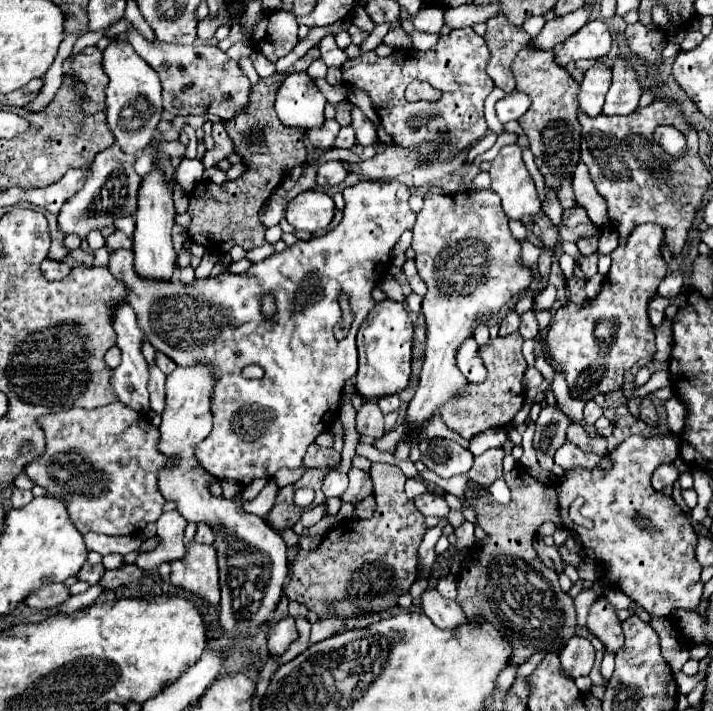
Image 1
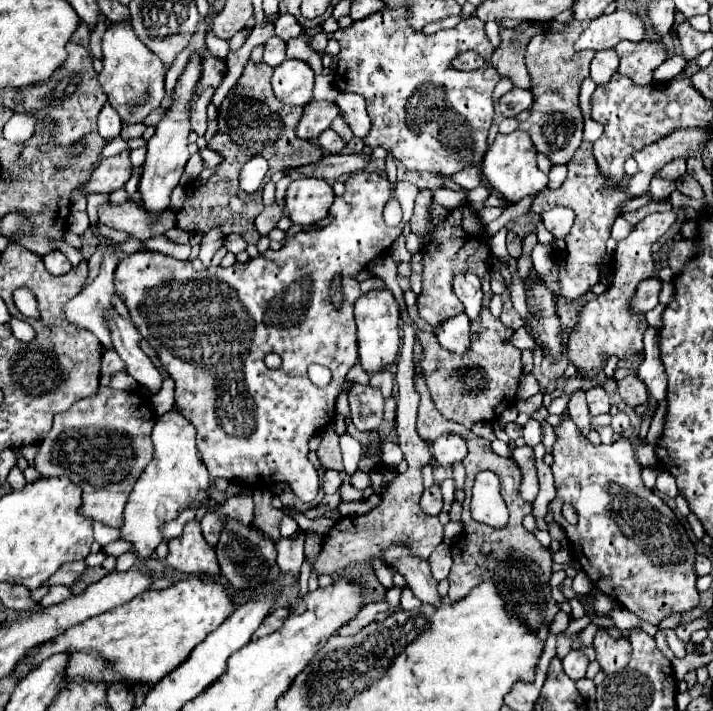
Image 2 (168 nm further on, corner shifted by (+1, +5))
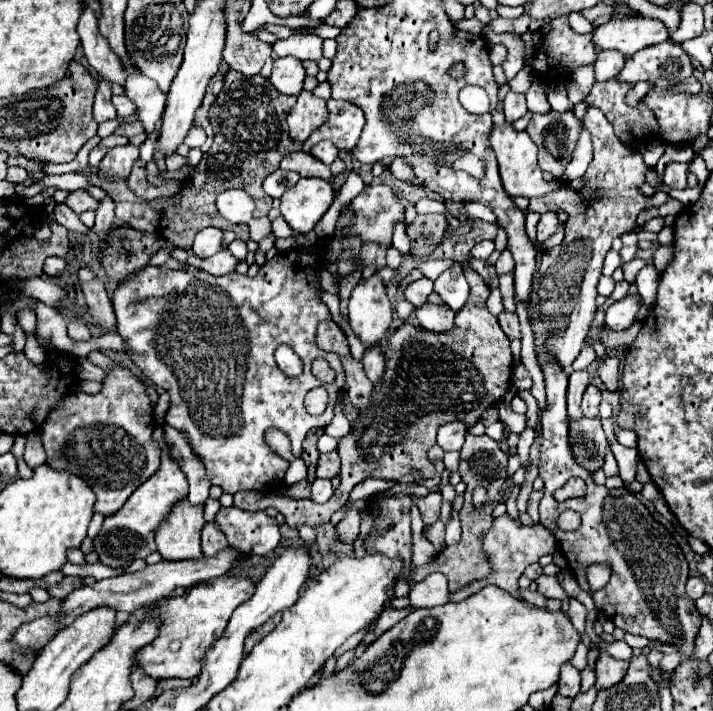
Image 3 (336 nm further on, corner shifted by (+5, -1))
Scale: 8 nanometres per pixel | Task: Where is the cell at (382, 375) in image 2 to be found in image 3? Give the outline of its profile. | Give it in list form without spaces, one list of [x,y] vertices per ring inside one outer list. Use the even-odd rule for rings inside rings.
[[[378,346],[372,348],[372,350],[366,350],[366,354],[362,358],[362,364],[364,364],[364,372],[366,372],[370,382],[378,382],[378,378],[382,378],[382,374],[384,374],[384,358],[382,358]]]

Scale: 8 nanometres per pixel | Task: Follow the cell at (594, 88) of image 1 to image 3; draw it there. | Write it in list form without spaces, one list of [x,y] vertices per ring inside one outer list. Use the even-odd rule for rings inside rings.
[[[602,50],[594,62],[594,76],[598,82],[616,78],[624,68],[624,56],[616,50]]]

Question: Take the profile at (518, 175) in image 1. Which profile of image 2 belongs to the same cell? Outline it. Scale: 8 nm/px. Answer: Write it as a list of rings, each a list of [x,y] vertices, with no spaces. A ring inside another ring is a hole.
[[[514,130],[512,134],[498,134],[496,136],[494,144],[486,152],[482,172],[488,178],[490,186],[510,202],[518,202],[524,196],[532,196],[532,194],[544,190],[550,182],[548,174],[544,174],[536,166],[536,148],[532,144],[532,138],[522,130]]]

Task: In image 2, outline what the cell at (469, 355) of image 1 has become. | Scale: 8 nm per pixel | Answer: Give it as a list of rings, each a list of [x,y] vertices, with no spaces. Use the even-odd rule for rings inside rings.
[[[458,314],[448,320],[442,320],[440,326],[434,330],[434,334],[446,350],[464,354],[468,350],[468,340],[470,340],[468,324],[470,324],[470,318],[466,314]]]

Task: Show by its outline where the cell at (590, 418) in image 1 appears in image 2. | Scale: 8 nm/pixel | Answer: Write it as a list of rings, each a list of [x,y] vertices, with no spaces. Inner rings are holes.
[[[594,386],[594,388],[586,390],[586,398],[588,398],[588,406],[590,406],[590,414],[592,416],[606,414],[610,410],[610,398],[604,392],[602,386]]]

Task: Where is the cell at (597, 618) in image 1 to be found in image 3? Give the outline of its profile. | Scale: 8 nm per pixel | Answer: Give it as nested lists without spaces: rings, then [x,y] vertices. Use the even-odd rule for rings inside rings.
[[[600,652],[598,660],[596,660],[596,688],[610,688],[616,682],[620,682],[624,678],[628,670],[628,662],[626,660],[616,660],[606,652]]]

